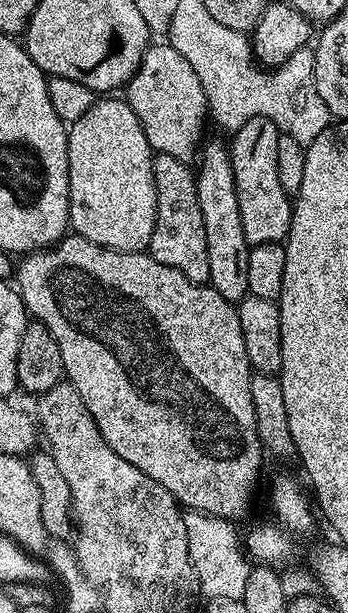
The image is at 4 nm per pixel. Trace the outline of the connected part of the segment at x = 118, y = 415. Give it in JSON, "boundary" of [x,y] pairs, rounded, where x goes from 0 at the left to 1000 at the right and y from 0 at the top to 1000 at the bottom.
{"boundary":[[[193,385],[129,408],[72,416],[46,434],[46,471],[63,485],[63,494],[75,498],[78,514],[138,535],[167,560],[187,622],[204,623],[218,639],[230,639],[241,666],[264,672],[264,685],[276,685],[287,711],[310,718],[310,731],[322,731],[333,744],[356,744],[356,750],[368,750],[379,763],[402,763],[414,777],[437,777],[437,783],[448,783],[448,790],[460,790],[460,796],[483,801],[511,817],[514,827],[534,832],[572,832],[624,845],[664,848],[687,848],[716,835],[718,824],[730,819],[730,804],[741,799],[741,772],[753,767],[759,736],[736,705],[736,679],[724,666],[724,599],[701,568],[701,542],[690,542],[690,515],[675,494],[644,489],[644,483],[632,483],[632,476],[621,476],[601,463],[543,460],[529,444],[506,444],[506,437],[460,431],[460,424],[448,424],[425,411],[359,414],[342,408],[302,408],[293,401],[221,385]]]}

